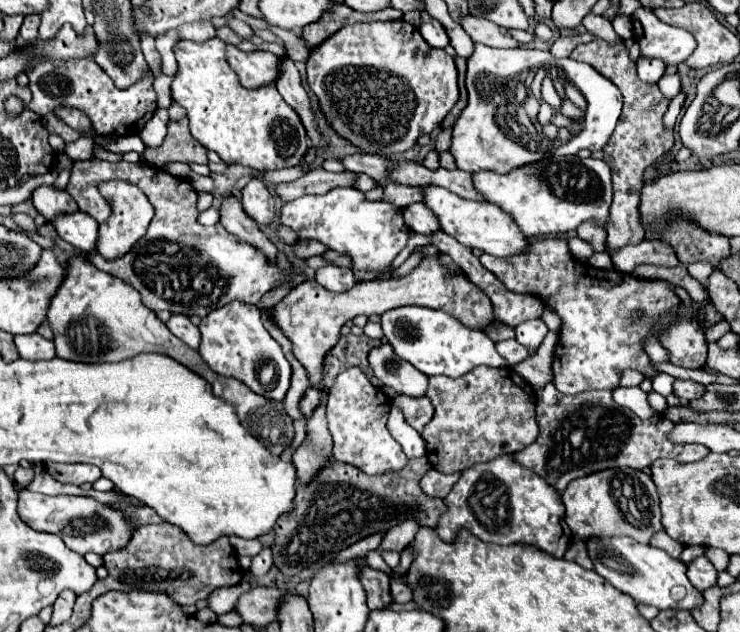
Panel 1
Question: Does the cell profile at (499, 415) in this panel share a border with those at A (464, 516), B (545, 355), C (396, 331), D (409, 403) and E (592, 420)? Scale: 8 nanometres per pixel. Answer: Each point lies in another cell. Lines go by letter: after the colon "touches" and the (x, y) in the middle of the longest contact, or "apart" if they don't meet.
A: touches (486, 462)
B: touches (524, 378)
C: touches (467, 372)
D: touches (433, 411)
E: touches (536, 424)

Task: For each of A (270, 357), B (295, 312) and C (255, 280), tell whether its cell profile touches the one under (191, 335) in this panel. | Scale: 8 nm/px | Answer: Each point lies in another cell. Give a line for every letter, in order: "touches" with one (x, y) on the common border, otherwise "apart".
A: touches (200, 337)
B: apart
C: touches (181, 314)

